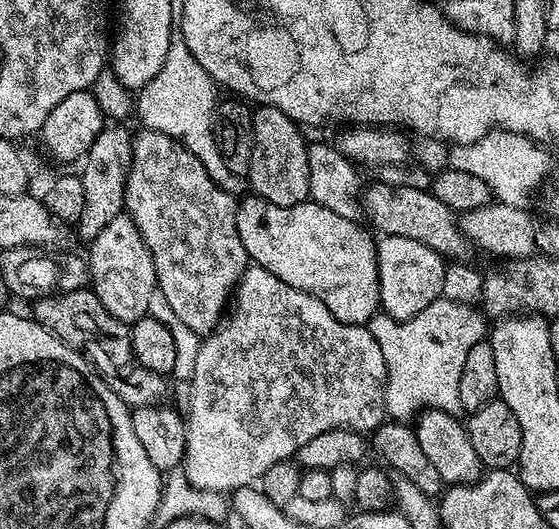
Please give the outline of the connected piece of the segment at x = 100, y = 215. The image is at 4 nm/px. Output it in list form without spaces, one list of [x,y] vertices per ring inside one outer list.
[[[109,124],[99,132],[99,136],[91,144],[89,153],[83,159],[85,167],[79,170],[83,184],[83,210],[75,224],[75,230],[84,240],[91,240],[115,220],[115,216],[123,213],[125,200],[125,176],[129,161],[133,158],[134,135],[129,134],[125,124]]]

